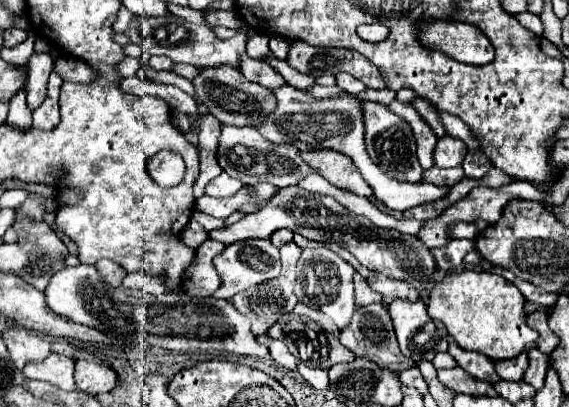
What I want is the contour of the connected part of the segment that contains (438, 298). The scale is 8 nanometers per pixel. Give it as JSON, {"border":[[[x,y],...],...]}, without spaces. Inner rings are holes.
{"border":[[[450,271],[428,297],[428,313],[434,321],[442,321],[456,343],[466,351],[476,351],[492,361],[512,359],[528,351],[538,341],[538,331],[526,325],[524,295],[502,275],[486,271]]]}

